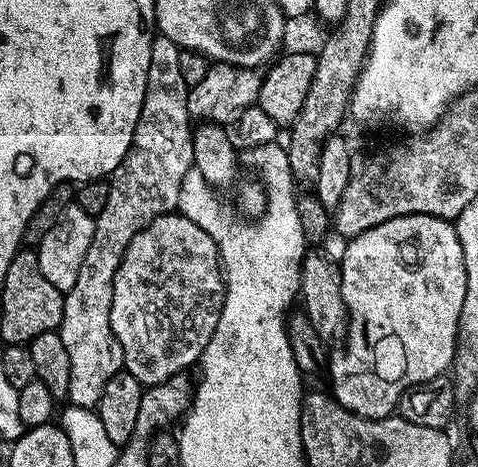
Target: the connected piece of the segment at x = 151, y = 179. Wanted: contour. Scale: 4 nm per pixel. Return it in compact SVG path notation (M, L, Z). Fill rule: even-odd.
M156 34L153 45L149 49L149 77L145 101L141 105L141 117L137 117L137 129L131 142L131 148L125 153L121 165L109 177L111 192L109 201L105 201L105 209L95 216L95 232L93 245L89 245L89 253L85 253L85 261L81 261L81 273L77 273L77 285L69 289L63 296L63 320L59 326L61 341L65 341L65 350L69 353L69 389L67 399L74 406L98 408L101 393L105 393L105 385L109 377L124 370L123 350L111 328L109 309L113 301L113 277L123 260L129 241L137 233L141 233L154 219L162 215L170 215L178 208L181 197L181 183L185 175L193 170L193 120L187 111L188 88L181 77L181 48L169 41L169 37Z

